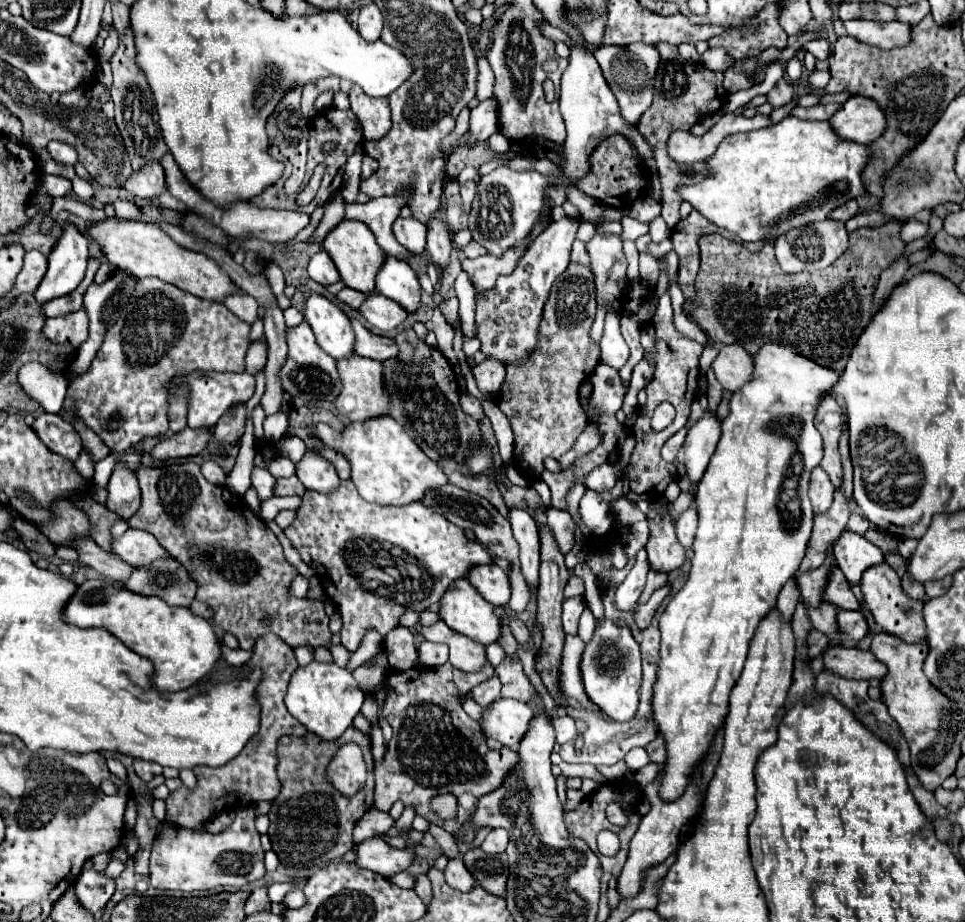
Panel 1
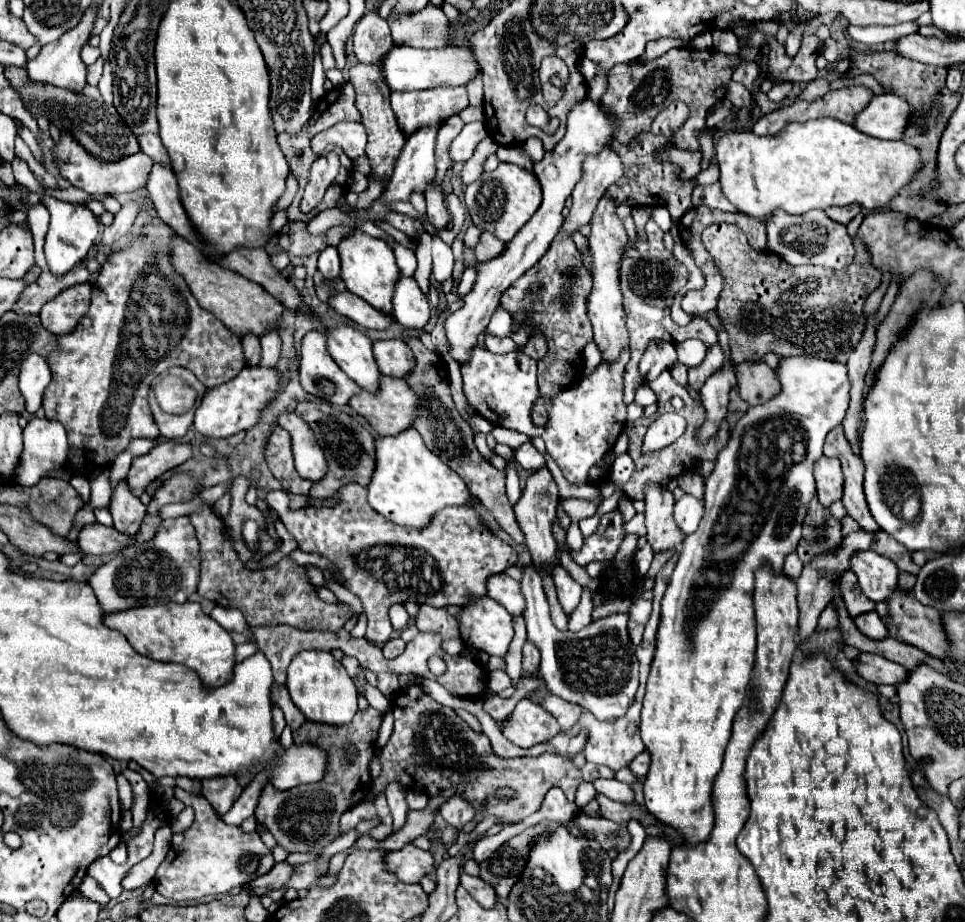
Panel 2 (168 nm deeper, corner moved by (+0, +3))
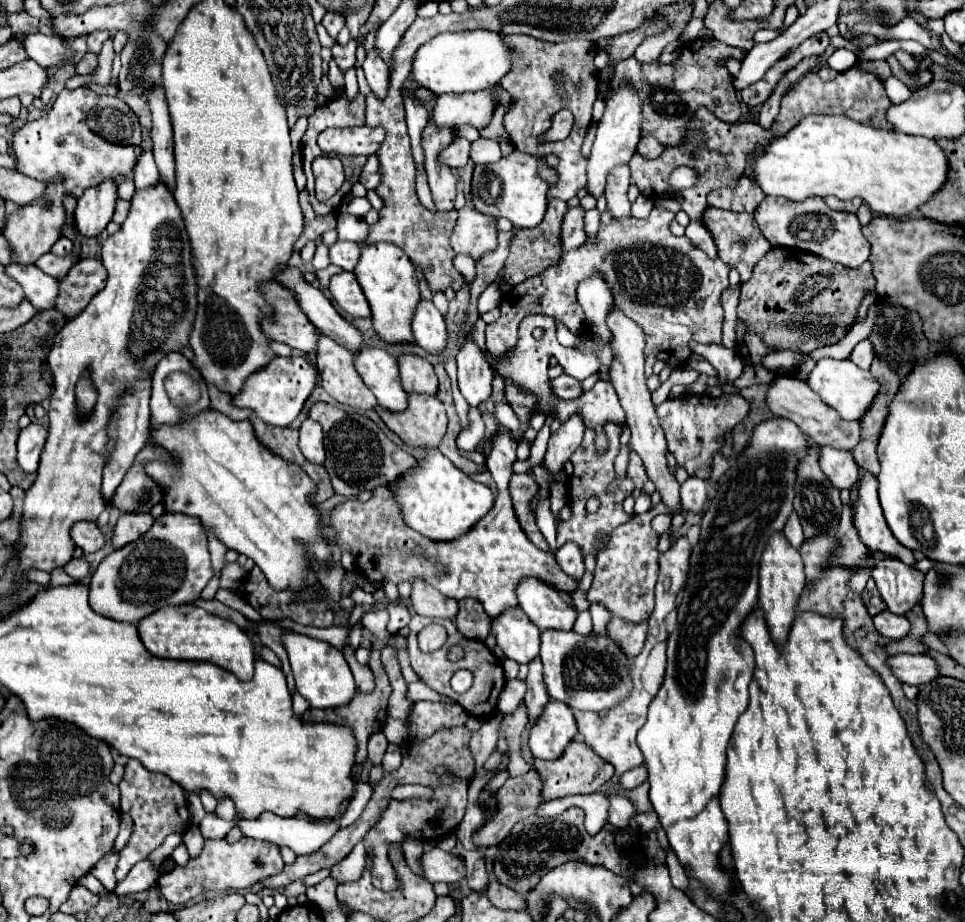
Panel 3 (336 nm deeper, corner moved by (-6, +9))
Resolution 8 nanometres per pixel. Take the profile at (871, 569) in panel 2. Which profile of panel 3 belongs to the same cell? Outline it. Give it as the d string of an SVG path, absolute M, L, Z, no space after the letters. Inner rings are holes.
M884 559L872 569L872 579L878 585L888 611L904 615L922 601L924 573L896 559Z

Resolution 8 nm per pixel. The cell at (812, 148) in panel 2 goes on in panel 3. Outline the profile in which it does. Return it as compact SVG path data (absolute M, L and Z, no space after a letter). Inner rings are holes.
M810 115L784 137L774 139L764 155L756 157L754 181L766 195L786 197L792 201L804 201L810 195L834 195L844 201L860 197L874 213L898 219L928 203L944 187L944 181L948 181L948 169L948 157L934 139L876 129L842 115Z

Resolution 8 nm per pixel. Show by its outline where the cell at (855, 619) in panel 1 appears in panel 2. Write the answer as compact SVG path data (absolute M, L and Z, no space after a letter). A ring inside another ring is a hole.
M870 611L870 613L862 613L854 619L856 627L860 633L864 633L866 637L870 639L884 639L888 635L888 629L884 625L884 621L880 619L880 615L876 611Z

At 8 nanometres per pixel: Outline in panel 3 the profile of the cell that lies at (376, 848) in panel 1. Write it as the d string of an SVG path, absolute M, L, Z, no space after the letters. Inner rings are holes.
M434 847L430 853L422 857L422 867L424 867L424 877L430 883L460 883L466 877L464 861L458 855L446 853L438 847Z

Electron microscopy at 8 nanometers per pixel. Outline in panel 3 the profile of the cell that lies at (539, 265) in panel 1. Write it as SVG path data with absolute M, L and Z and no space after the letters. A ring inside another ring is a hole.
M620 85L620 89L610 91L604 101L606 101L606 111L598 123L592 155L588 157L586 189L596 199L604 193L608 171L612 171L616 165L626 165L636 153L636 145L640 141L640 121L642 121L642 101L630 85Z

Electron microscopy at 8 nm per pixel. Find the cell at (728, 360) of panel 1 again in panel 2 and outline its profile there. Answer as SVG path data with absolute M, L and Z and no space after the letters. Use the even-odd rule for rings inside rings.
M762 361L736 363L736 389L738 395L750 405L760 405L778 393L780 383L774 371Z

